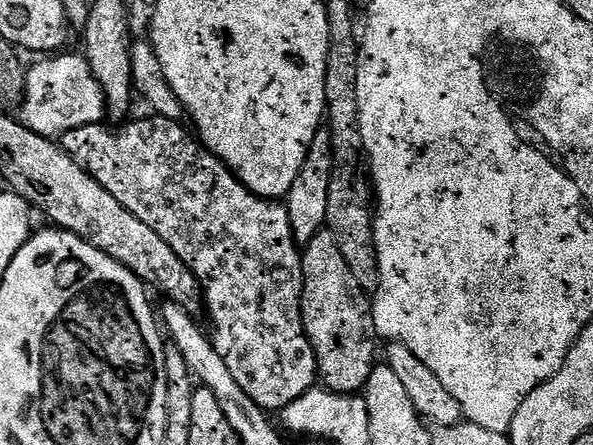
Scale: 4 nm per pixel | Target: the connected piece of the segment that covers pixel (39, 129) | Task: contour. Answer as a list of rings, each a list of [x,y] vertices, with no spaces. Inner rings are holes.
[[[57,53],[45,57],[42,63],[28,68],[25,76],[25,93],[20,100],[19,118],[27,129],[40,135],[60,137],[71,129],[100,123],[106,118],[105,94],[91,71],[84,54]]]

